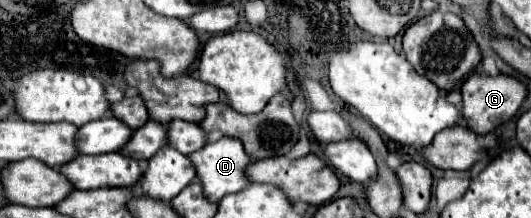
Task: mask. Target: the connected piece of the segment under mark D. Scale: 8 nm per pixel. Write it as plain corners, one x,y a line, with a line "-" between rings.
219,138
217,142
207,142
201,150
191,154
189,158
197,168
203,192
211,202
219,202
223,196
241,192
243,188
247,188
247,184
251,184
251,180
247,178
247,166
251,158
247,156
247,152
243,152
243,144
239,144
239,140
235,138

